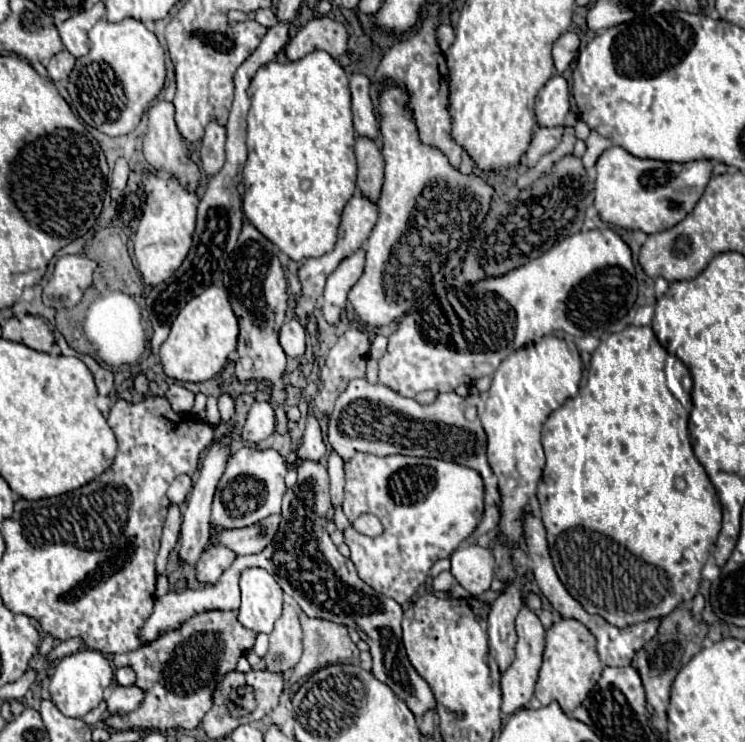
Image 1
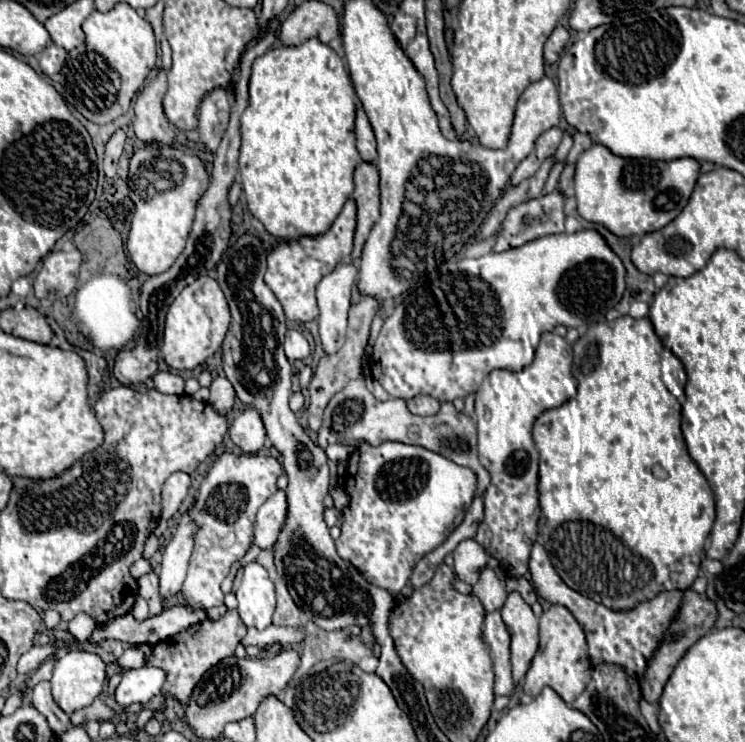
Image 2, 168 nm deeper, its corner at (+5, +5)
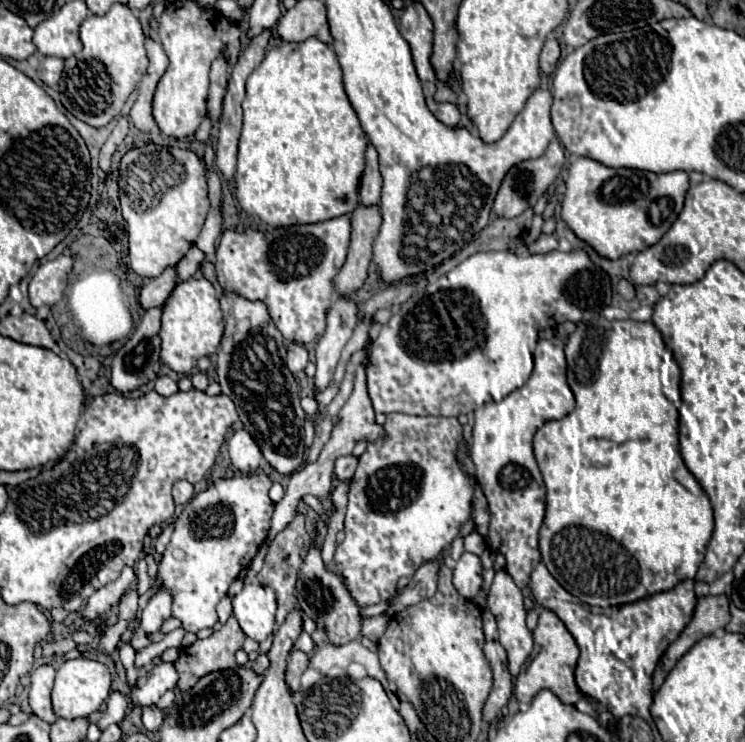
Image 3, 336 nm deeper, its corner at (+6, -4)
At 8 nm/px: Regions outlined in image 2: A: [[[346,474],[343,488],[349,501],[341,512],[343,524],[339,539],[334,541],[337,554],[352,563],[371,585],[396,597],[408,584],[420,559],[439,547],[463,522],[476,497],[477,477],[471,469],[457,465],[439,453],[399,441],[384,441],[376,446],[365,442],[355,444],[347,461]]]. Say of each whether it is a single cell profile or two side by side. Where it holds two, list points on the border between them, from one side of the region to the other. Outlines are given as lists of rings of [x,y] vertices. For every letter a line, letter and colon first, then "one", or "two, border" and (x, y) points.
A: one

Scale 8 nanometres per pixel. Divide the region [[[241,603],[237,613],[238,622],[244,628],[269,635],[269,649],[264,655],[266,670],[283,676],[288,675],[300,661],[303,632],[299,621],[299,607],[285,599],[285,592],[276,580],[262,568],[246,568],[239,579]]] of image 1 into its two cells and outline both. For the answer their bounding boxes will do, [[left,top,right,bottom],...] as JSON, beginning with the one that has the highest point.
[[238,568,285,634],[264,600,303,675]]

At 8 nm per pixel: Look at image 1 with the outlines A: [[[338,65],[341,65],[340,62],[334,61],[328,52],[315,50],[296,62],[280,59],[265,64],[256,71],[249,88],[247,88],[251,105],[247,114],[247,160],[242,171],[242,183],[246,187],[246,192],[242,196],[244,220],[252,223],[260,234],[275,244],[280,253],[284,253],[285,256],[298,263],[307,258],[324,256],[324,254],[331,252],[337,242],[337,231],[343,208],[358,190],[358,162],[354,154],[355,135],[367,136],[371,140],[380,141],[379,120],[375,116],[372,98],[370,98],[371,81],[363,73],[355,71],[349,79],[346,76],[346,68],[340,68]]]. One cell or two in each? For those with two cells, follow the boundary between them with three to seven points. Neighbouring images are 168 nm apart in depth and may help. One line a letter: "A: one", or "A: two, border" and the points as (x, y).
A: two, border (349, 79), (348, 88), (350, 92), (352, 126), (356, 133)

